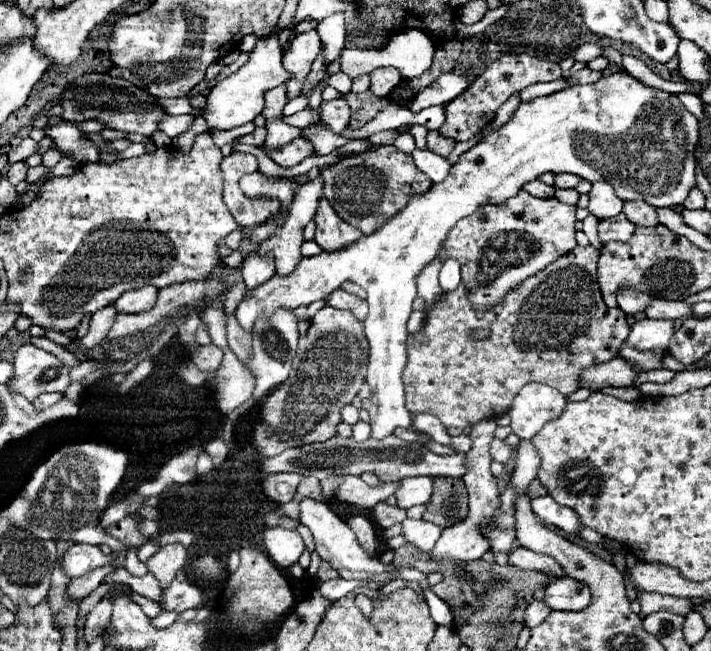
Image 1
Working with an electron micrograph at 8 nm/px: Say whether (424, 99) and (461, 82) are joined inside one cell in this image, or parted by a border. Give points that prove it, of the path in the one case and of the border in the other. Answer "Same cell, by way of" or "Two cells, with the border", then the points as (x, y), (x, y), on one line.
Same cell, by way of (428, 97)

